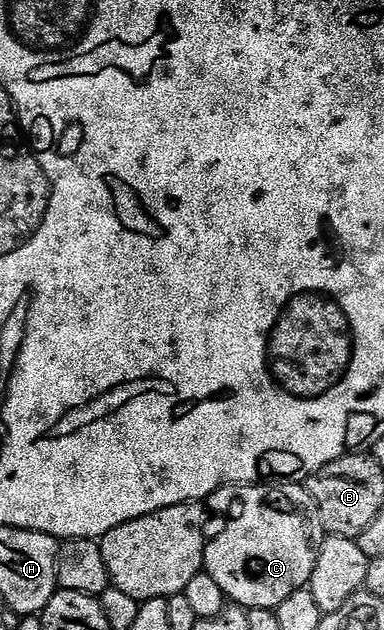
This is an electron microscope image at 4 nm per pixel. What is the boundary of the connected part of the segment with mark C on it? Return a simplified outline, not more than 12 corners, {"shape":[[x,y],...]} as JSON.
{"shape":[[298,482],[241,489],[202,555],[247,610],[307,587],[324,539]]}

